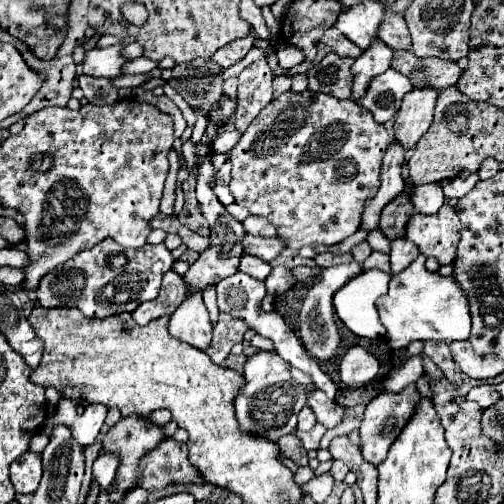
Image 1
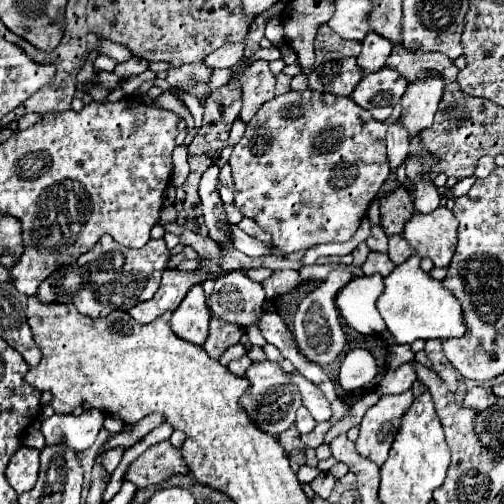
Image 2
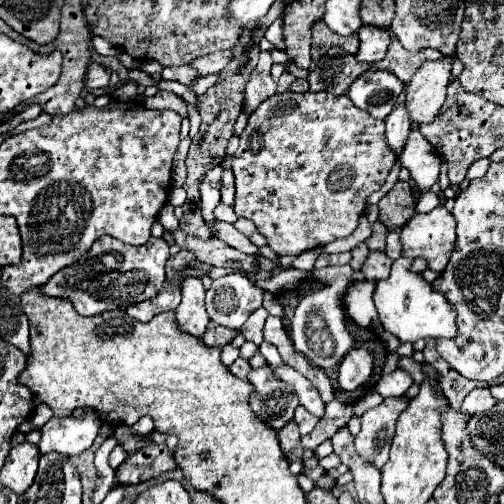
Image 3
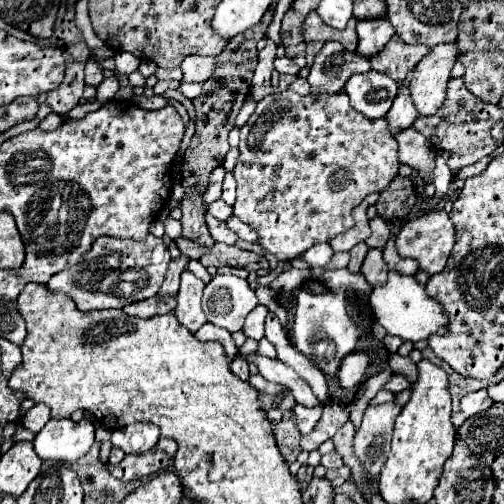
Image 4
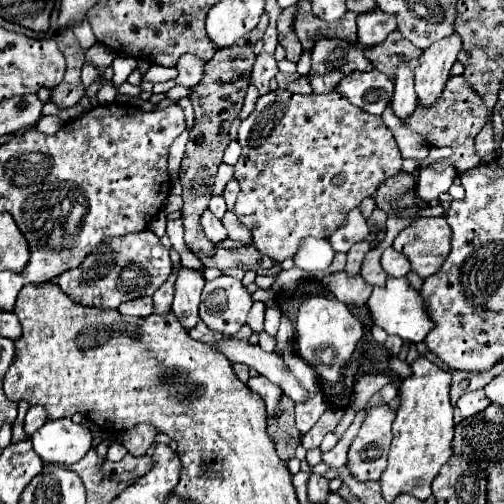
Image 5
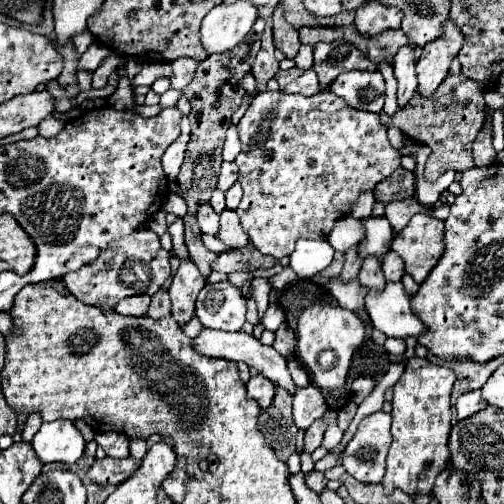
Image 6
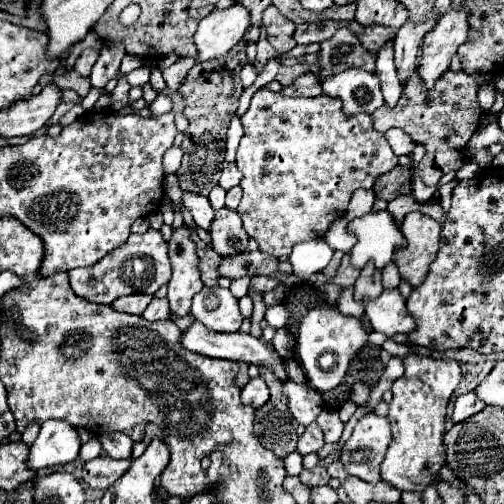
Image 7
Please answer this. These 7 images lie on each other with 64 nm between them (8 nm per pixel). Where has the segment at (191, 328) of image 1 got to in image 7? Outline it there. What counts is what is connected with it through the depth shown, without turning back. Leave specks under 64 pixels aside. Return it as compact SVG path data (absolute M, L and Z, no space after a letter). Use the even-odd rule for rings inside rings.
M186 226L174 230L168 248L170 248L168 256L172 262L172 278L168 282L170 308L172 314L186 316L190 314L190 304L194 294L198 294L204 286L200 280L196 246L190 240Z

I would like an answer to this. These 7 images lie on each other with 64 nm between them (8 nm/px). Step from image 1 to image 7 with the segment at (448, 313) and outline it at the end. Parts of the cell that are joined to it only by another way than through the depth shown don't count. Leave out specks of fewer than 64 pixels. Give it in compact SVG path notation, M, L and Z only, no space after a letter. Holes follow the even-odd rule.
M398 288L384 290L376 300L370 300L366 304L366 318L376 332L384 332L388 338L416 330L416 322L406 310L406 298Z

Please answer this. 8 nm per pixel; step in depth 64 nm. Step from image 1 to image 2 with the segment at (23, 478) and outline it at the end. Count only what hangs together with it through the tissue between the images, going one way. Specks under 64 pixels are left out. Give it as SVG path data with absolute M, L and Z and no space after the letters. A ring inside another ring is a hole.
M22 446L20 452L16 452L16 456L12 456L6 476L18 494L34 488L36 478L38 478L38 468L40 468L38 456L40 456L38 450L32 450L26 446Z

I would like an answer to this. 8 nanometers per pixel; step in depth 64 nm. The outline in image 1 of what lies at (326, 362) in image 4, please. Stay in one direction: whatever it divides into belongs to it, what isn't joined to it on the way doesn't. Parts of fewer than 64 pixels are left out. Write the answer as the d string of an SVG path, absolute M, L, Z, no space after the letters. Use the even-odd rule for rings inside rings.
M348 262L348 264L324 268L322 274L320 274L320 282L310 288L310 292L304 300L304 306L300 310L300 340L304 342L304 348L308 350L308 354L312 354L316 360L328 360L338 350L340 334L338 334L338 328L336 328L336 322L334 322L332 298L334 298L336 290L340 290L350 278L354 278L362 270L364 268L362 268L360 262Z

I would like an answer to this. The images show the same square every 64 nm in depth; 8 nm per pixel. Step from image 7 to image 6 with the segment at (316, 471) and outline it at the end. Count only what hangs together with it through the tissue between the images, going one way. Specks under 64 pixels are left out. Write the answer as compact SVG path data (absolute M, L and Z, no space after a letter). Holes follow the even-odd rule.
M312 470L308 476L306 476L306 486L312 490L312 492L316 492L316 494L320 494L324 488L326 488L326 478L324 478L324 474L322 472L316 472L316 470Z

